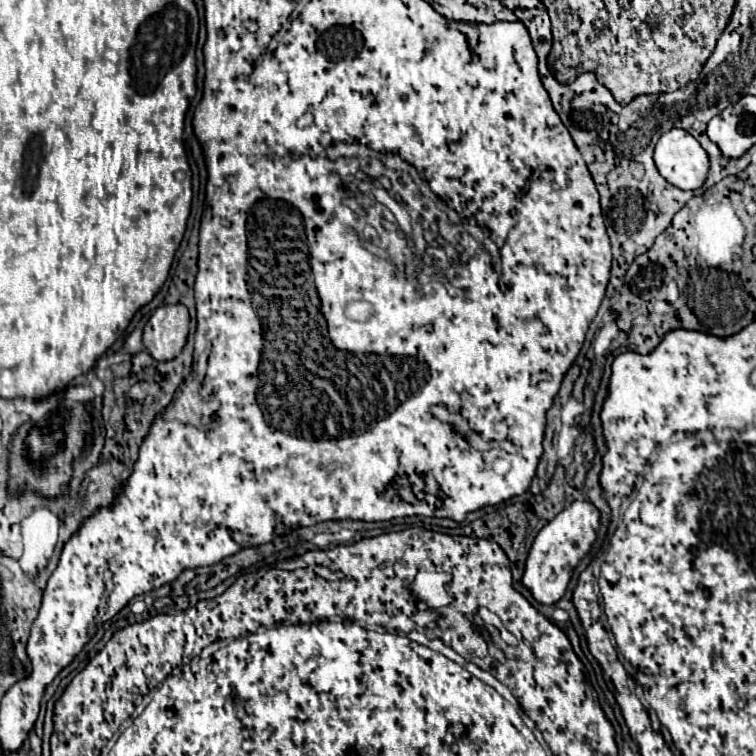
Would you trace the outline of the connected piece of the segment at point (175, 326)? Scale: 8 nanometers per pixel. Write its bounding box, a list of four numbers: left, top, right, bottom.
[143,304,189,360]

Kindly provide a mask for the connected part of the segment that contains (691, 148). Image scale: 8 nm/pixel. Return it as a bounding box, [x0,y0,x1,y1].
[655,130,709,190]

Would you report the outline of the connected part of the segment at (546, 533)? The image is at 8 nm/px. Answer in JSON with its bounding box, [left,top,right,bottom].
[523,500,601,604]

